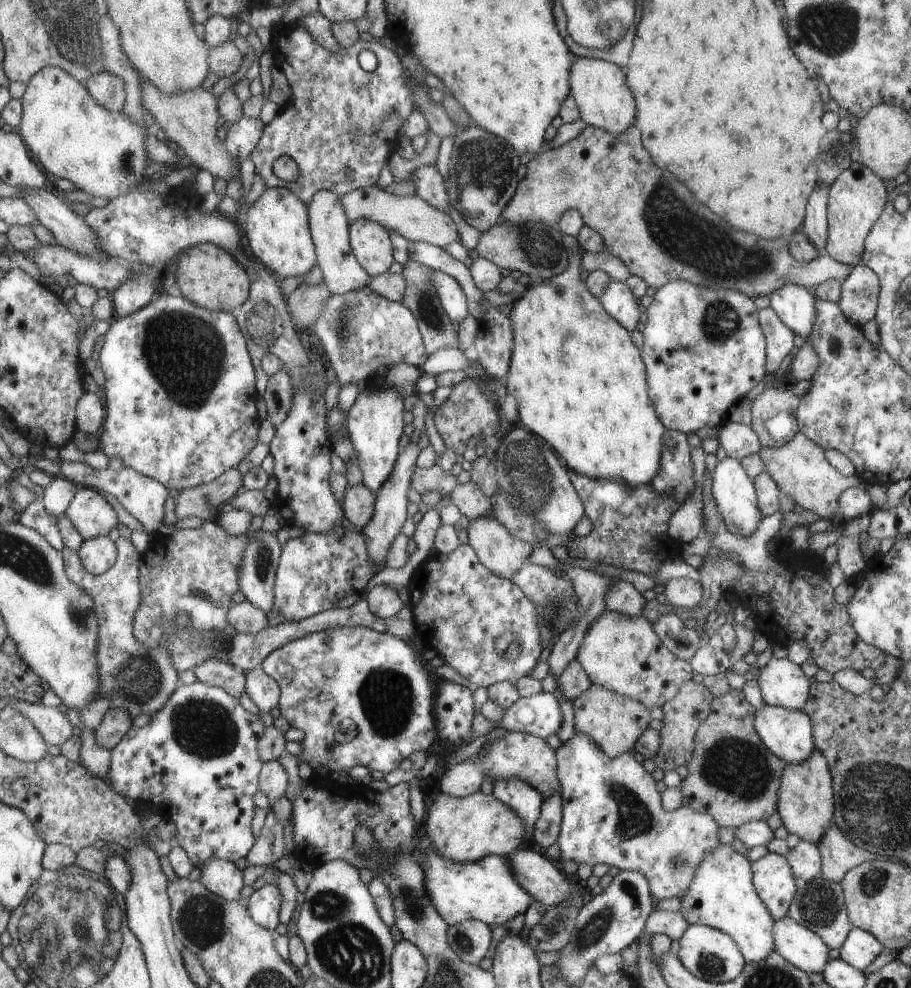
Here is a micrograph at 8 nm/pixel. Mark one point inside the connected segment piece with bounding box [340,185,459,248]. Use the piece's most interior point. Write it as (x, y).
(415, 219)

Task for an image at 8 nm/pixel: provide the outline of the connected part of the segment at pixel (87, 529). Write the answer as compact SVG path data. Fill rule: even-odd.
M81 486L65 513L85 540L105 536L120 524L117 512L96 488Z

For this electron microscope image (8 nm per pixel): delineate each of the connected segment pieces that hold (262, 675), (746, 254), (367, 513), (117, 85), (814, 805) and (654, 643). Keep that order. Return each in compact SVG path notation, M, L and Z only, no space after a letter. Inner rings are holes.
M263 667L246 673L246 694L259 708L259 712L276 713L280 704L281 687Z
M587 125L576 138L539 153L526 166L526 176L501 213L502 222L515 226L537 223L555 228L562 212L575 209L580 212L584 225L601 236L605 252L619 258L629 274L643 279L646 286L658 289L679 279L708 289L731 289L753 300L769 296L787 283L811 290L829 279L842 281L853 270L850 265L841 264L823 253L812 261L800 263L790 255L786 238L764 239L735 230L717 218L707 206L703 210L703 204L693 200L691 192L679 180L654 164L650 153L643 148L641 133L635 125L631 125L620 137Z
M367 485L348 487L344 498L346 518L355 526L362 529L375 516L376 492Z
M98 72L86 80L91 94L111 112L121 113L127 102L127 83L114 72Z
M817 747L809 758L798 763L787 763L782 768L777 814L788 833L813 844L816 844L823 829L831 823L834 814L833 778L830 776L826 757Z
M617 611L601 613L588 626L577 649L576 659L588 676L591 685L599 685L623 696L631 697L633 700L646 705L647 708L662 707L668 700L673 699L681 690L682 684L691 680L693 672L687 661L676 657L658 639L653 626L645 618L641 615L629 616Z

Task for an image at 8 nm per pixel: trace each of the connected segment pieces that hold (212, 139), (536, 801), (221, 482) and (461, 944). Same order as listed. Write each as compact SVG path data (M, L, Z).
M147 78L143 81L142 93L144 104L165 131L167 139L179 144L193 163L227 182L233 177L239 179L239 167L234 163L233 155L227 148L224 132L217 127L221 118L219 98L215 98L210 91L203 89L167 94Z
M515 777L514 779L497 779L493 782L493 793L524 820L526 840L533 839L534 826L544 806L545 798L542 792L530 782Z
M235 467L208 483L183 489L175 500L176 519L213 515L225 500L237 494L241 484L243 474Z
M467 919L448 928L448 941L461 960L481 964L493 946L493 928L481 919Z

